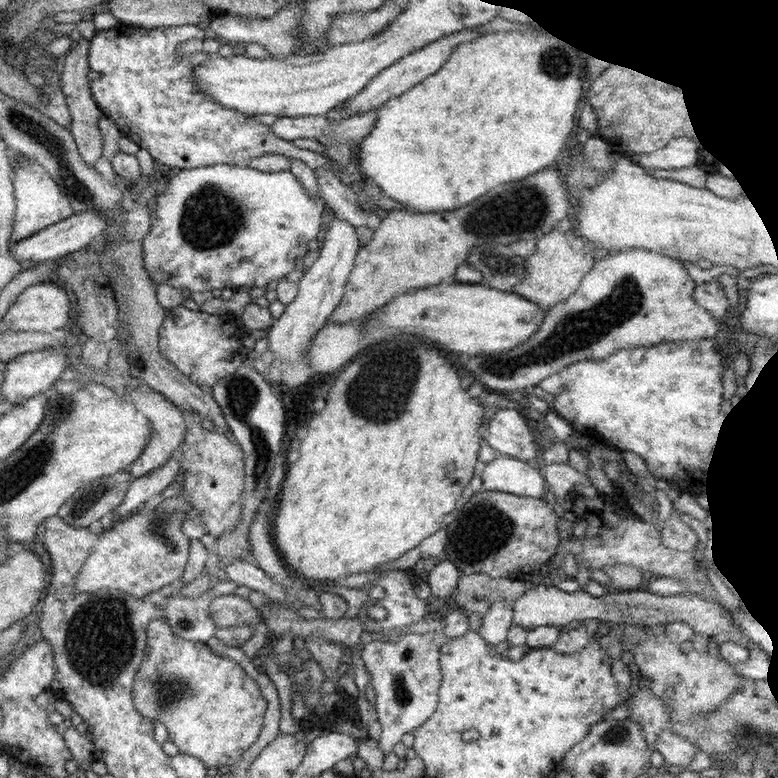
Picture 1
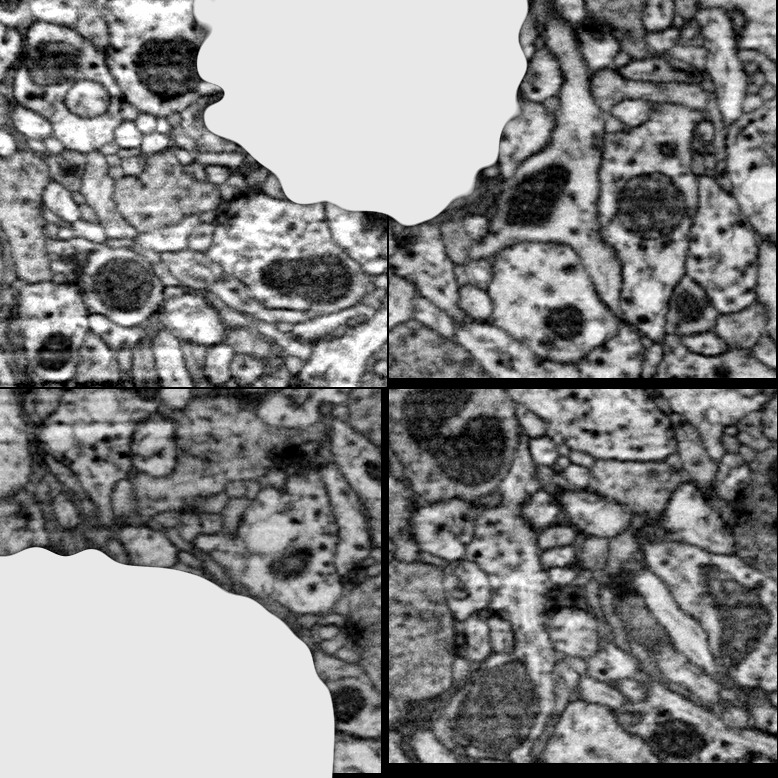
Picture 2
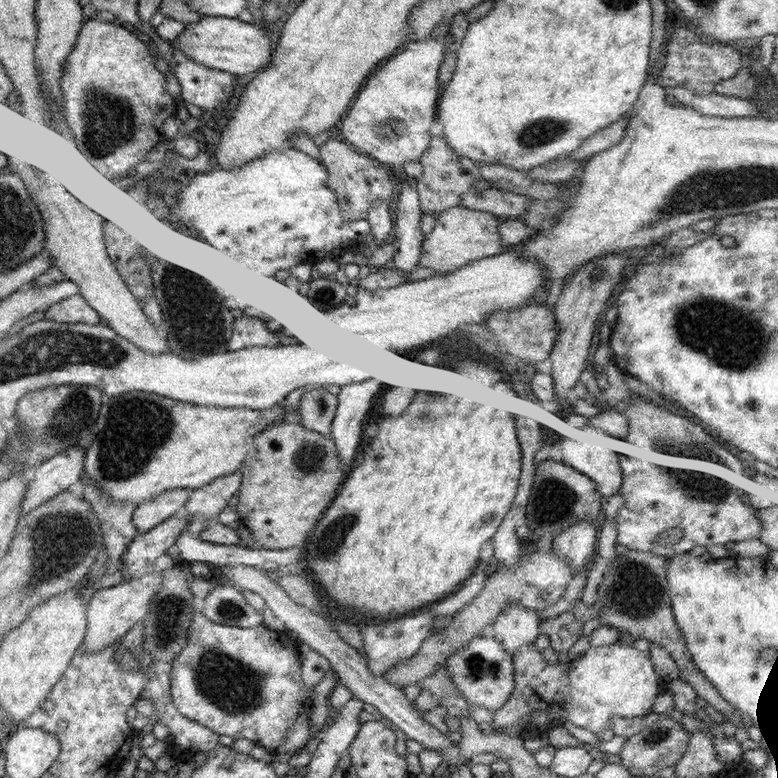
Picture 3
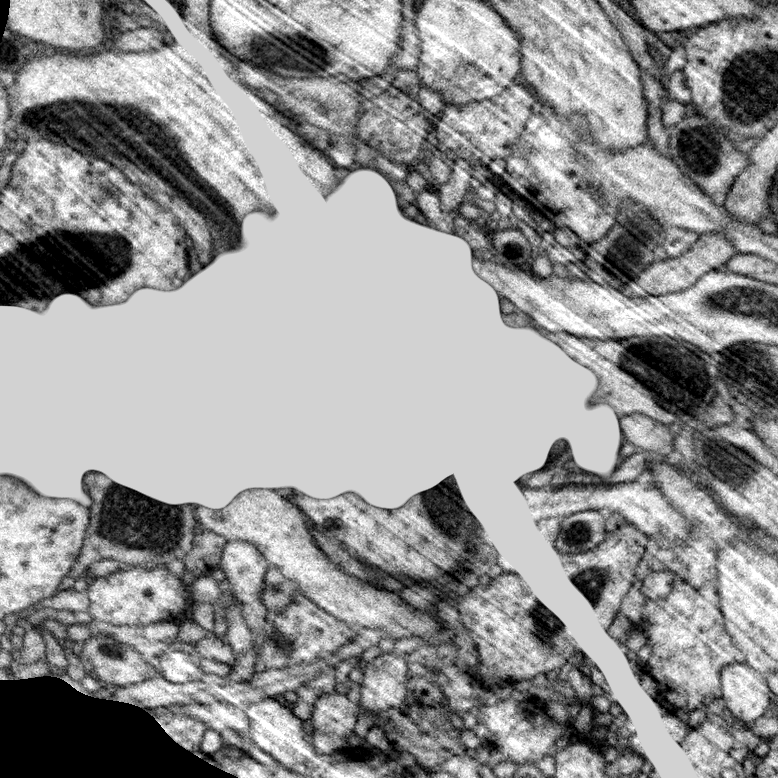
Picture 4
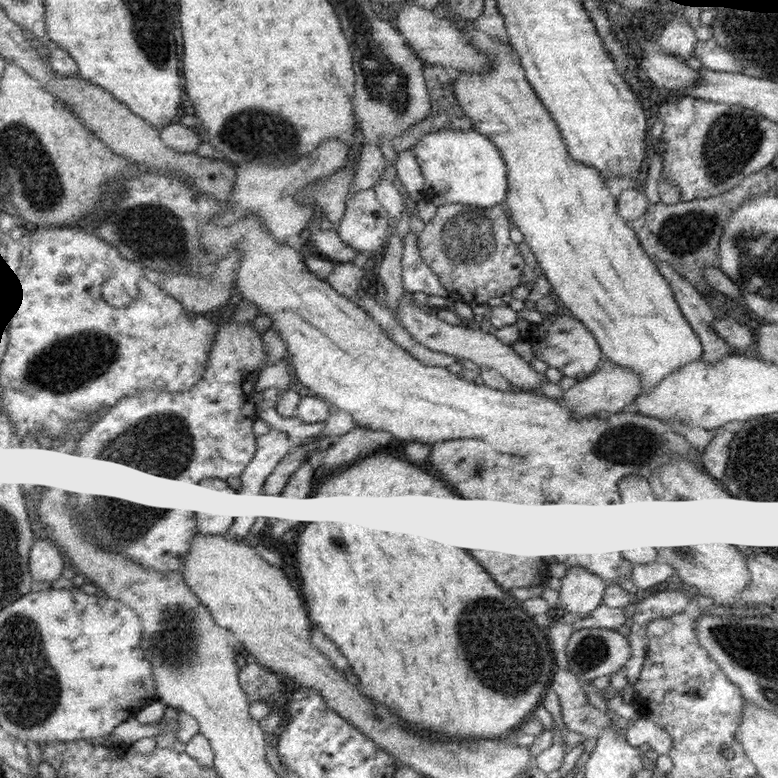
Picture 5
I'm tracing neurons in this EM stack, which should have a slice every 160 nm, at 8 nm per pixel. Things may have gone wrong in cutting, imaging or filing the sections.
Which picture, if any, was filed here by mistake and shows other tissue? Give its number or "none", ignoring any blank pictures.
2

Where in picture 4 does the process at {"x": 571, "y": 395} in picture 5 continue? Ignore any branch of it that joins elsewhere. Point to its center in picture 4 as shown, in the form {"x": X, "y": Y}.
{"x": 710, "y": 252}

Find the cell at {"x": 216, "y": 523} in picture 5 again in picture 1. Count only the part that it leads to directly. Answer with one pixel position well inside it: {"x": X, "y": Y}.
{"x": 504, "y": 474}

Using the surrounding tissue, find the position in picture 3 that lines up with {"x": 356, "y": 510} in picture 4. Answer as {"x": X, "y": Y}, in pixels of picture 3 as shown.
{"x": 410, "y": 580}

